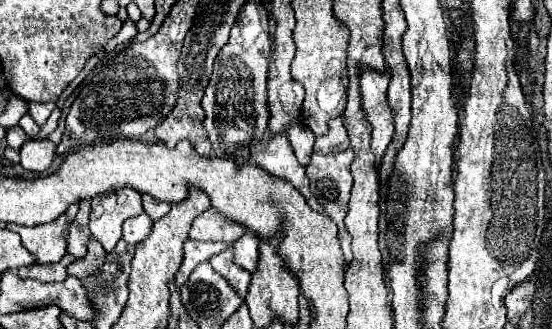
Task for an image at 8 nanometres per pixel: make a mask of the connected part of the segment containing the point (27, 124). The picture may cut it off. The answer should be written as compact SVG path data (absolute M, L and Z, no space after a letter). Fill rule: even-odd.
M28 113L20 119L20 127L28 133L28 137L30 137L30 139L34 139L34 137L40 133L40 127L34 123L34 119L32 119Z

